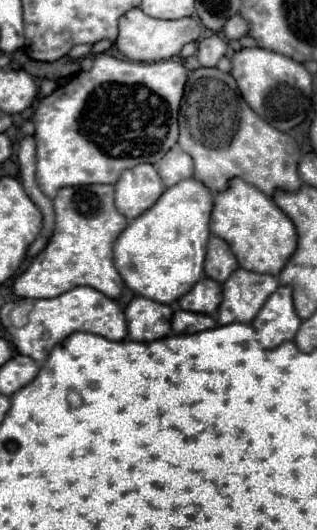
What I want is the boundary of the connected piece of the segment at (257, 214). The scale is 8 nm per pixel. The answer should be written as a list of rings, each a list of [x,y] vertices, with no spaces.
[[[233,177],[227,189],[215,195],[211,211],[211,233],[225,239],[243,269],[277,275],[297,247],[297,233],[291,219],[257,187]]]

